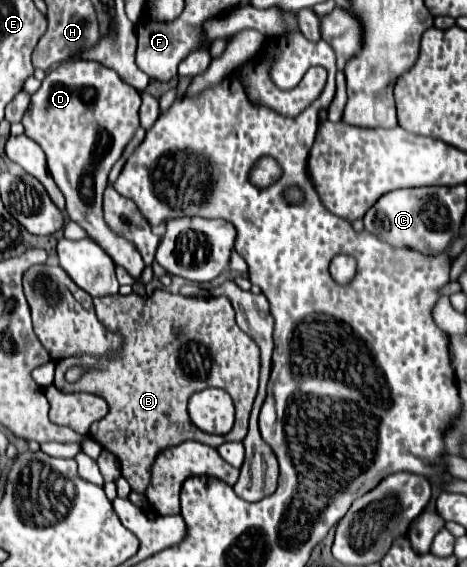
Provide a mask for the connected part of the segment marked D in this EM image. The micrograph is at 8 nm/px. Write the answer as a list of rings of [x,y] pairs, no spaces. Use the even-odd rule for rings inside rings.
[[[68,59],[48,71],[40,89],[32,95],[23,115],[25,135],[36,141],[48,159],[48,169],[66,197],[66,211],[112,259],[122,265],[136,281],[144,271],[140,253],[126,239],[110,231],[102,219],[102,193],[108,185],[108,173],[120,159],[124,147],[140,127],[140,93],[126,85],[118,73],[98,61]]]

